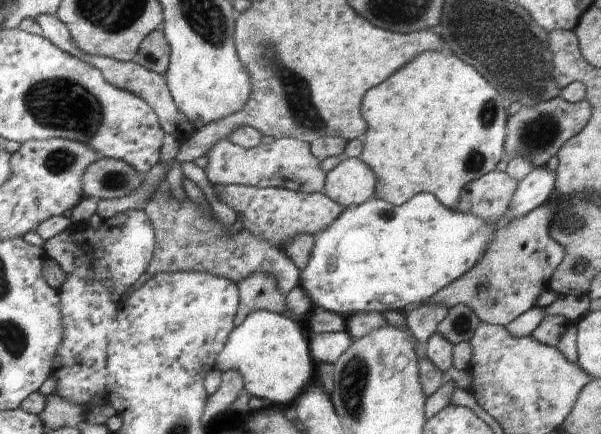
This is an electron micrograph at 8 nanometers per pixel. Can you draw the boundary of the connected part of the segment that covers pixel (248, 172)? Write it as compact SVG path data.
M294 138L276 139L270 144L260 143L254 148L248 148L248 150L235 145L230 140L220 140L220 142L216 142L216 146L212 146L212 150L208 150L206 158L208 158L208 166L204 172L213 186L234 184L259 188L279 187L280 189L313 194L314 192L323 192L326 185L327 174L324 174L324 170L320 168L320 160L312 154L311 146Z

